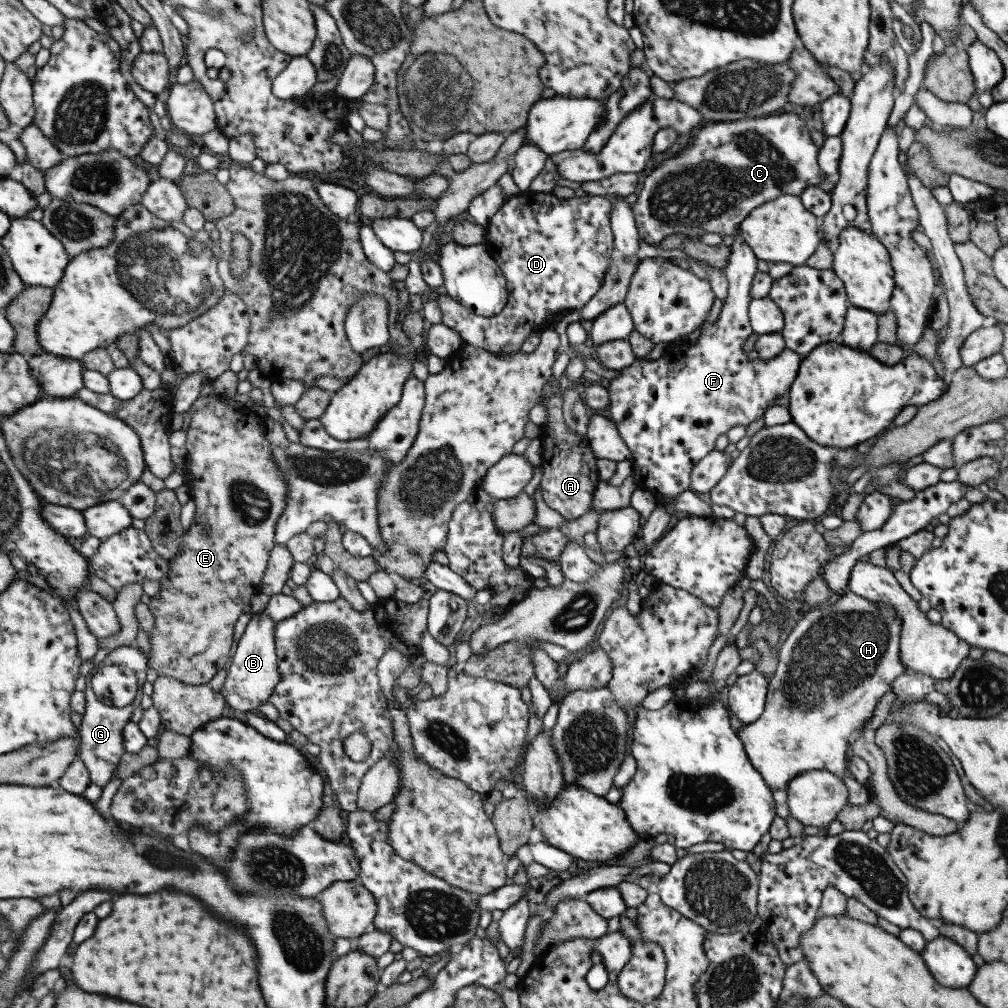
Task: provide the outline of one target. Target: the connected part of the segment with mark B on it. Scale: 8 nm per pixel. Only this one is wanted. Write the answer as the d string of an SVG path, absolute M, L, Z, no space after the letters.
M260 611L253 614L243 635L237 640L237 648L226 667L225 682L220 690L226 704L241 712L255 711L257 706L267 702L273 695L280 675L276 665L273 641L274 624Z

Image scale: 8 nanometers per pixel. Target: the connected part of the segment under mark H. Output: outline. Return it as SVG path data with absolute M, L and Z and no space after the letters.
M844 590L834 603L821 605L813 613L809 611L807 613L796 613L796 619L794 621L793 629L789 632L784 644L778 650L776 670L771 674L771 678L769 678L766 687L767 691L763 712L751 723L740 724L734 722L734 730L736 731L737 738L741 740L740 742L742 743L745 757L751 763L751 766L761 774L761 778L763 778L765 784L769 786L771 791L785 789L787 782L795 778L797 774L809 770L827 770L831 774L841 778L841 781L845 784L845 789L847 789L847 802L849 804L859 805L866 803L869 801L866 786L859 784L854 778L846 775L845 766L849 758L849 742L852 739L852 735L860 729L867 721L867 718L872 716L871 712L873 712L875 705L885 692L890 691L890 686L896 681L897 676L906 673L907 668L901 664L901 659L898 658L898 639L901 628L900 619L895 615L895 612L889 604L885 604L885 602L869 602L869 600L865 600L865 598L861 598L861 596L857 596L857 594L853 594L849 590Z

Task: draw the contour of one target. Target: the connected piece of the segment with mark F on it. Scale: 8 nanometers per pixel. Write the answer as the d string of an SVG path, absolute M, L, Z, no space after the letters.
M735 228L729 245L729 258L724 267L727 279L727 297L721 305L717 319L706 328L701 328L701 333L695 344L688 347L677 360L667 353L656 360L646 361L644 358L635 359L627 368L616 370L617 376L609 380L607 392L609 395L609 418L615 424L619 437L623 439L631 453L631 474L636 491L654 494L658 504L664 508L669 516L675 511L662 504L673 504L673 498L689 489L689 475L693 465L701 460L710 450L717 436L725 434L729 428L737 424L748 425L749 422L763 417L764 412L773 404L777 396L783 396L791 386L801 357L793 350L786 349L783 355L767 360L748 360L747 353L743 351L743 344L748 336L753 333L747 316L749 306L749 290L753 278L757 273L756 259L753 251L739 238L739 230Z

